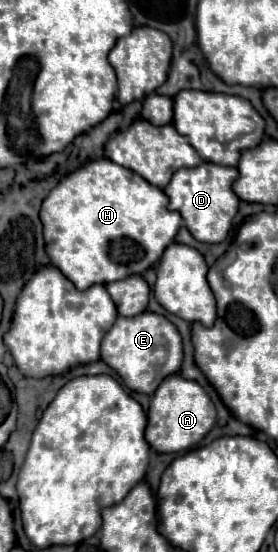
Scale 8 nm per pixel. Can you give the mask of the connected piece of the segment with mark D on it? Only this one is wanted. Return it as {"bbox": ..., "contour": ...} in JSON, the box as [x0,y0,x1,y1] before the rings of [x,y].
{"bbox":[164,162,240,244],"contour":[[[202,162],[200,166],[178,170],[172,176],[170,184],[164,188],[166,196],[170,198],[170,204],[168,204],[170,210],[180,212],[186,228],[196,240],[216,244],[228,236],[232,218],[238,212],[238,202],[240,202],[238,196],[232,192],[232,182],[236,178],[238,178],[238,170],[232,166]]]}

